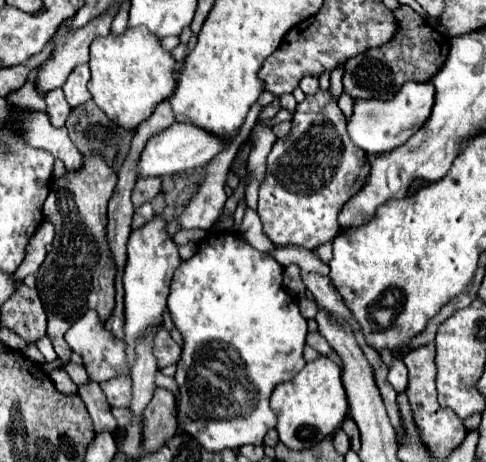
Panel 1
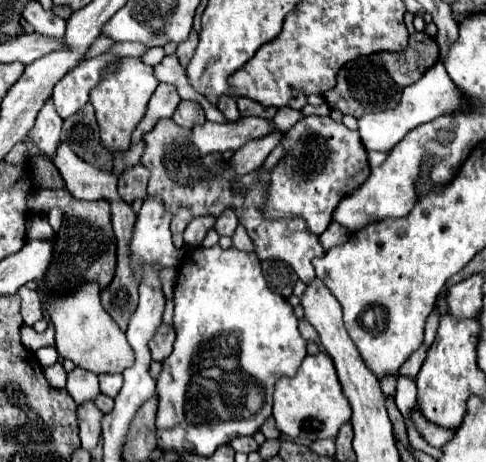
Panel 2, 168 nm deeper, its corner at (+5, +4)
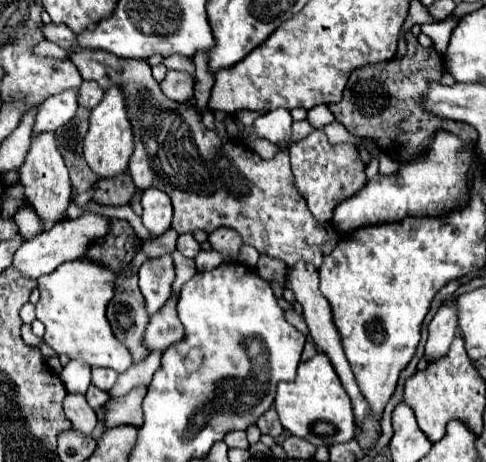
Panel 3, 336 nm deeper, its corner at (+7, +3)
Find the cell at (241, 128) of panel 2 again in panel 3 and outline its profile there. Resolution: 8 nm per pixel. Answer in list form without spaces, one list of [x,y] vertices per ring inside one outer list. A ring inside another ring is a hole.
[[[275,109],[255,119],[253,131],[257,137],[271,143],[285,143],[291,137],[291,123],[293,119],[289,109]]]

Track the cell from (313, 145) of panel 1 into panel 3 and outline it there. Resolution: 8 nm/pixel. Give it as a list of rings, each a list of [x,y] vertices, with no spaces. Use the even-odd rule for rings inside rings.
[[[313,131],[305,139],[293,143],[289,147],[289,155],[293,167],[293,183],[319,223],[329,223],[337,203],[355,195],[367,183],[365,177],[367,163],[361,159],[359,149],[353,143],[331,145],[323,131]]]

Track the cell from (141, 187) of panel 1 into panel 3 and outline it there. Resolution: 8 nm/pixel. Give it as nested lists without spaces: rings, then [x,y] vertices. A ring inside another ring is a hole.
[[[129,173],[117,175],[113,179],[99,179],[97,191],[93,201],[101,205],[127,205],[137,193],[137,187],[133,185],[133,179]]]

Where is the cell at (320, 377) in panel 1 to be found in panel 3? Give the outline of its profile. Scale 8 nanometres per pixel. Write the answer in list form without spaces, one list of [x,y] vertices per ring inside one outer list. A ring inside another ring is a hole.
[[[317,353],[309,361],[303,361],[299,365],[295,381],[279,383],[277,395],[275,395],[275,409],[279,415],[279,421],[285,431],[289,431],[295,437],[301,437],[313,445],[335,445],[345,443],[349,437],[355,437],[355,421],[353,421],[353,409],[351,399],[341,387],[341,381],[329,361],[323,353]]]

